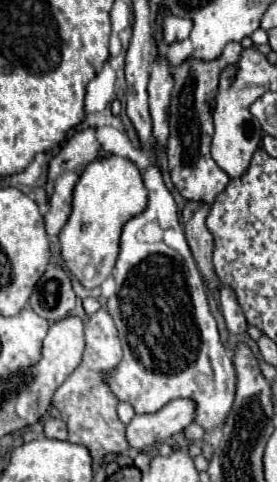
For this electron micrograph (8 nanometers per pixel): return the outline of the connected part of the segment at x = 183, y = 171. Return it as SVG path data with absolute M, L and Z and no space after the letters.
M229 43L221 57L213 61L197 61L189 59L173 69L175 87L171 91L171 109L169 109L169 139L167 139L167 163L169 163L169 175L175 185L175 189L187 199L187 201L203 201L207 205L213 203L213 199L227 187L229 175L217 167L211 159L211 137L213 137L213 107L215 107L215 95L217 95L217 83L219 73L223 67L237 63L241 53L241 43Z

